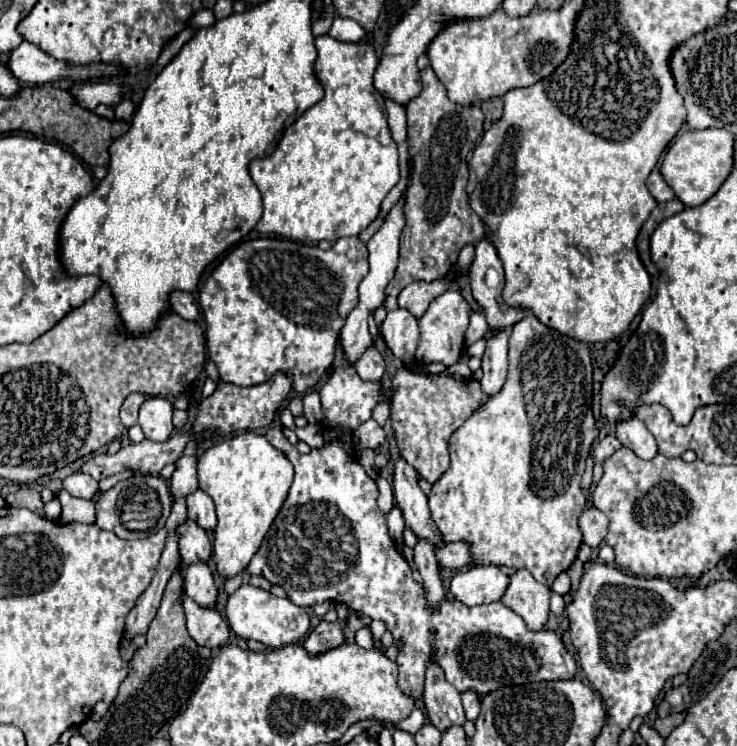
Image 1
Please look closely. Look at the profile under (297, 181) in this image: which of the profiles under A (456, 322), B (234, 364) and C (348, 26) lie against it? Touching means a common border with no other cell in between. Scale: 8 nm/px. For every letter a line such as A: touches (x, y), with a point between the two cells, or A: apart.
A: apart
B: touches (290, 239)
C: touches (345, 41)

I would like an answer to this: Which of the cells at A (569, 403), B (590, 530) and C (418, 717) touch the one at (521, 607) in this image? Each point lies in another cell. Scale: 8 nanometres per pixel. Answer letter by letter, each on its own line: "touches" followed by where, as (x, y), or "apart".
A: touches (533, 577)
B: apart
C: apart

